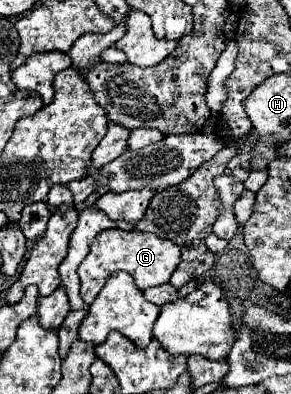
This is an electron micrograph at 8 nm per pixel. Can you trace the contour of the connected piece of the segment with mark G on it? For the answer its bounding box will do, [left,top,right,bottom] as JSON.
[79,228,181,306]

